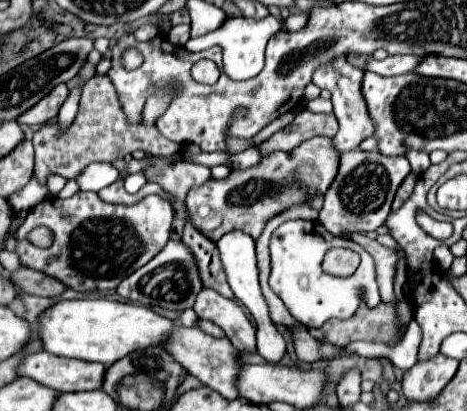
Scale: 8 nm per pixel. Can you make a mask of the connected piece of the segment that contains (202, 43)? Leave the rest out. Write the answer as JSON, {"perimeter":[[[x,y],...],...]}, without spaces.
{"perimeter":[[[268,16],[264,20],[246,20],[246,18],[232,18],[228,20],[224,26],[220,26],[218,30],[202,36],[202,38],[196,38],[196,40],[188,40],[186,42],[186,48],[192,50],[192,52],[200,52],[200,50],[206,50],[208,46],[220,46],[224,50],[224,72],[234,78],[234,80],[244,80],[244,78],[252,78],[256,76],[262,66],[264,66],[264,56],[266,44],[268,40],[282,30],[282,24],[278,18],[274,16]]]}

